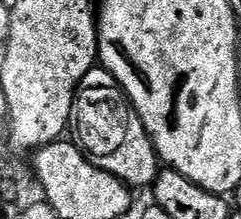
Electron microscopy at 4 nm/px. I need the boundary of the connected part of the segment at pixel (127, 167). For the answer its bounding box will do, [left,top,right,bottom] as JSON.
[73,70,161,188]

